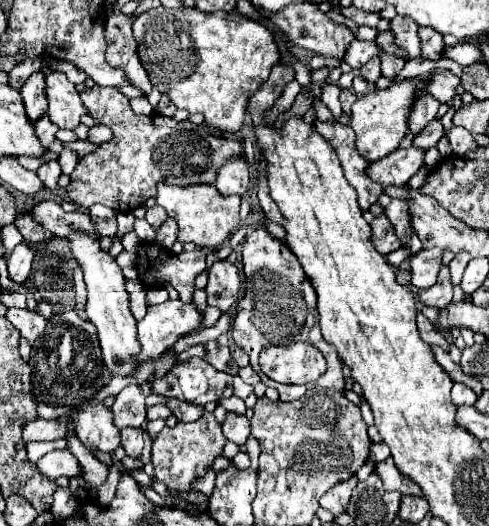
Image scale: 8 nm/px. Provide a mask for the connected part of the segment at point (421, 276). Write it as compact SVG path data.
M422 249L410 259L412 285L418 289L432 287L436 283L442 265L442 249Z

